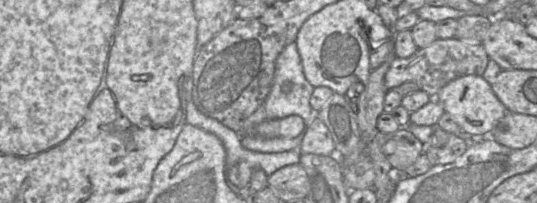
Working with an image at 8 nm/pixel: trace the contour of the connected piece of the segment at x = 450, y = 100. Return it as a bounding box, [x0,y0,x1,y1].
[435,75,507,136]

